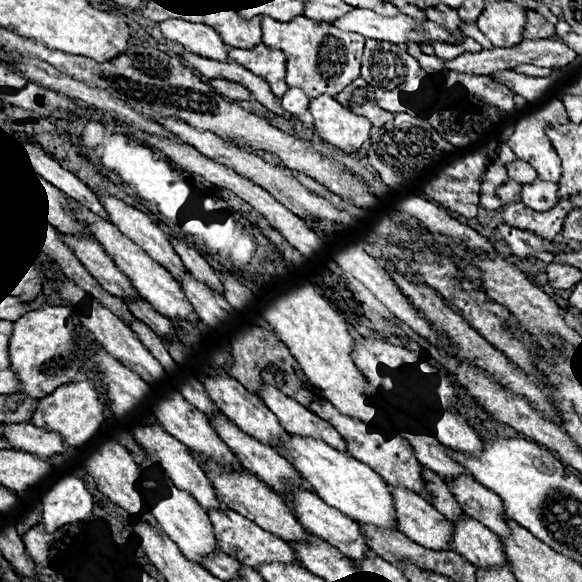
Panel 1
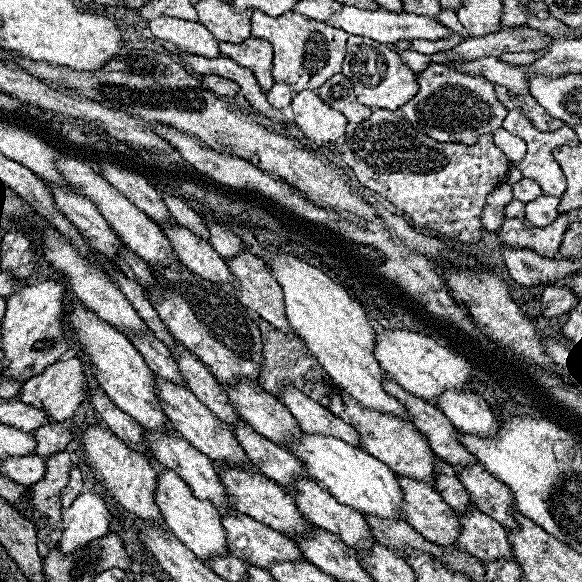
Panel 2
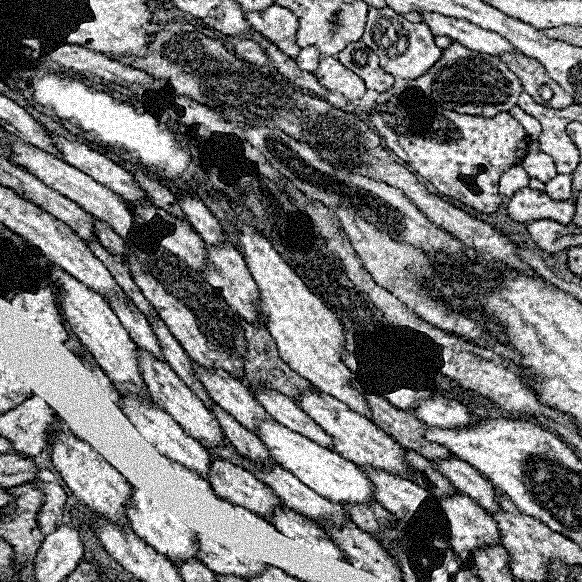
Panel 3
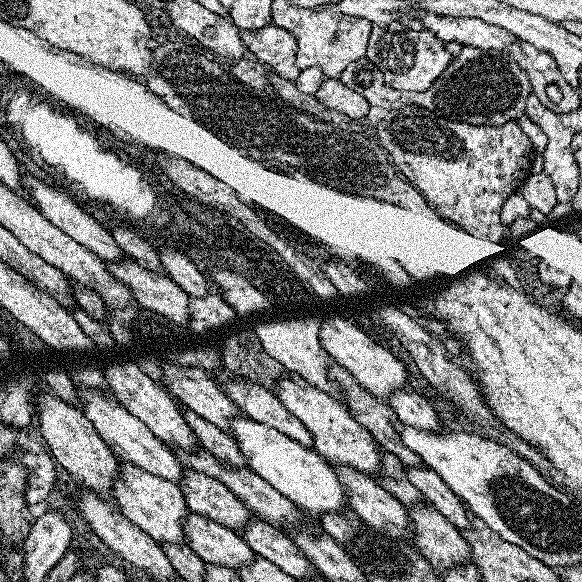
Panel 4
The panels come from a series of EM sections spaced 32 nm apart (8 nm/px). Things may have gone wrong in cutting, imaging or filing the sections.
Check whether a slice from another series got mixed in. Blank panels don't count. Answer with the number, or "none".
none

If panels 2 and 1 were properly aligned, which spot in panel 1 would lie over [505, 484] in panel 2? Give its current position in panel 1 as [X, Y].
[490, 490]

